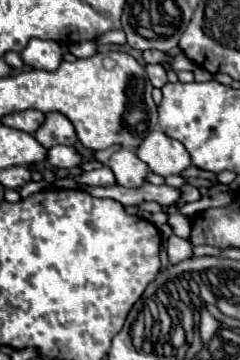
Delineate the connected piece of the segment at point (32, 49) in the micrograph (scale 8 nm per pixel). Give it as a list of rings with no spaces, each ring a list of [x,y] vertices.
[[[31,39],[29,45],[23,49],[21,59],[25,65],[45,71],[55,71],[61,63],[61,57],[65,53],[65,47],[57,41],[43,41],[43,39]]]

